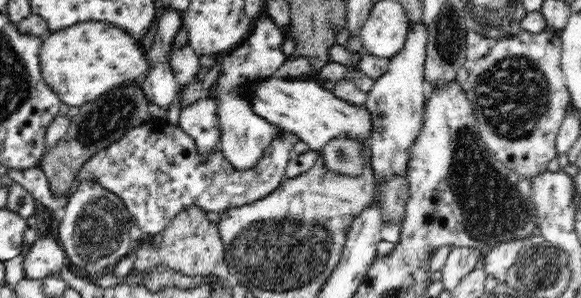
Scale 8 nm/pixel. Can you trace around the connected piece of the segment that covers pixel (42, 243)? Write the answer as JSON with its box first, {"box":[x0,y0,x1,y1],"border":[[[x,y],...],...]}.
{"box":[23,236,67,281],"border":[[[39,236],[23,255],[23,279],[36,281],[57,275],[67,263],[66,259],[67,255],[58,241],[50,236]]]}

